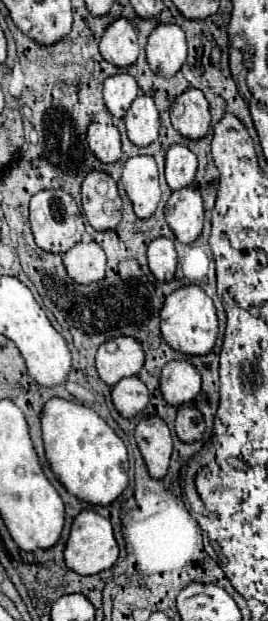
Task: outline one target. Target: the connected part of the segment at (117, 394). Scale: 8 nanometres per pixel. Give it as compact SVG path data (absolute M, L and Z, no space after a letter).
M138 376L122 378L112 388L112 402L114 402L116 410L120 412L120 416L124 416L124 418L132 418L140 410L144 410L148 400L150 400L148 388L146 388L146 384L142 384L142 380Z

